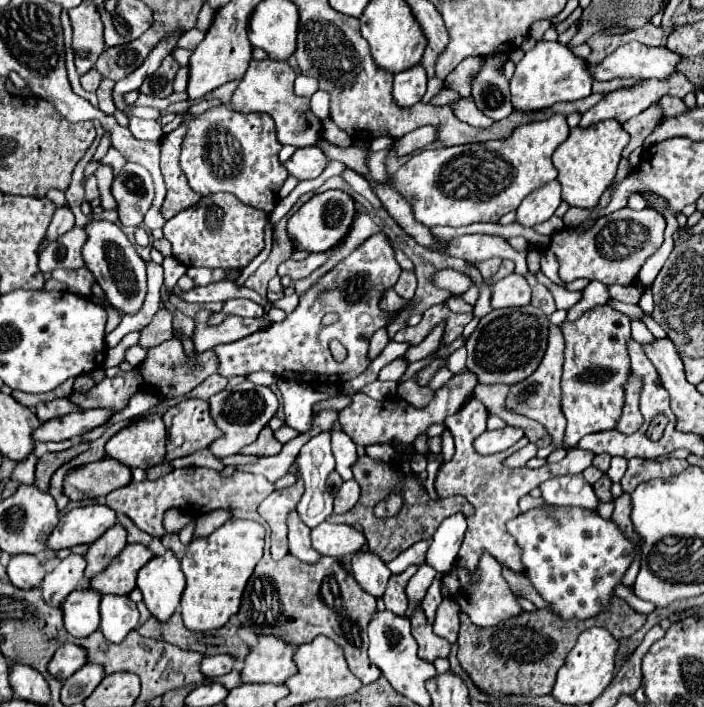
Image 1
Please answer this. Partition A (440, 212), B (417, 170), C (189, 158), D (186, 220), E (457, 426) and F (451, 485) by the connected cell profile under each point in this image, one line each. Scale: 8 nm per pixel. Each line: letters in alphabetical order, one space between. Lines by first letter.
A B
C
D
E F

